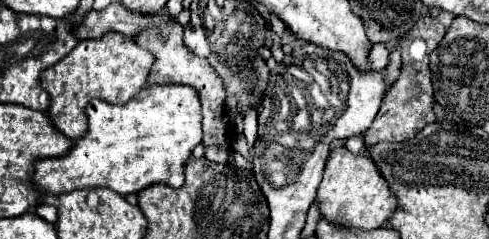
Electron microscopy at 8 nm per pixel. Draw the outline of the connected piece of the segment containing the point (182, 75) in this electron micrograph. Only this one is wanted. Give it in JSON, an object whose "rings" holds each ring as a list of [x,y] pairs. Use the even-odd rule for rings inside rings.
{"rings":[[[175,22],[163,24],[163,28],[165,28],[165,32],[169,34],[167,40],[157,38],[157,32],[159,32],[161,28],[157,28],[157,30],[143,30],[141,34],[135,36],[135,42],[137,42],[141,48],[149,50],[149,52],[155,56],[155,64],[153,64],[153,68],[151,68],[151,72],[149,72],[147,84],[185,84],[185,86],[195,88],[197,94],[199,94],[201,112],[203,112],[203,142],[201,142],[201,144],[205,146],[205,158],[211,160],[211,162],[227,162],[227,160],[229,160],[229,152],[231,152],[233,138],[227,136],[227,134],[231,134],[231,130],[229,130],[229,122],[227,122],[227,118],[225,118],[225,98],[227,98],[227,94],[225,94],[225,86],[223,86],[223,82],[221,82],[221,76],[211,68],[211,64],[209,64],[207,58],[195,56],[195,54],[183,44],[183,28],[181,28],[179,24],[175,24]]]}

